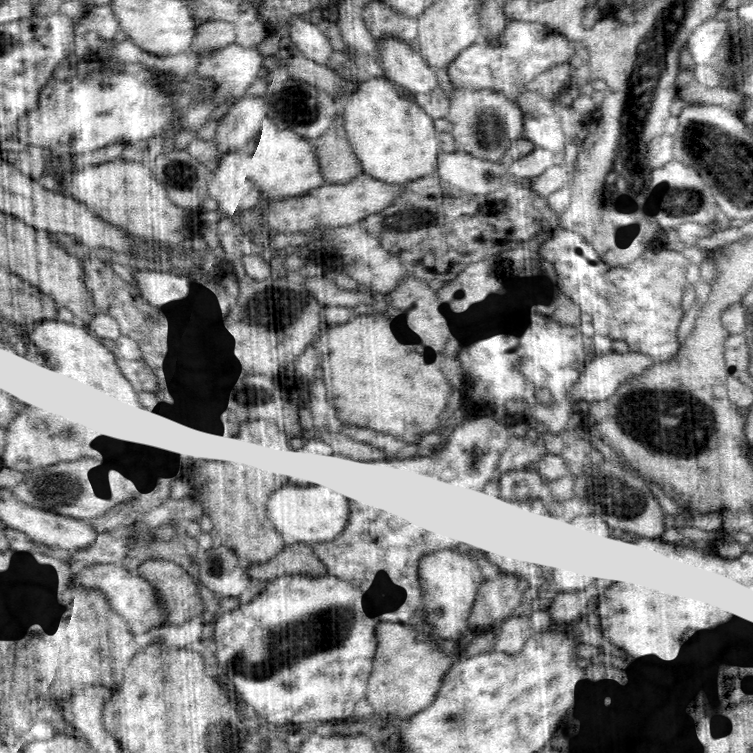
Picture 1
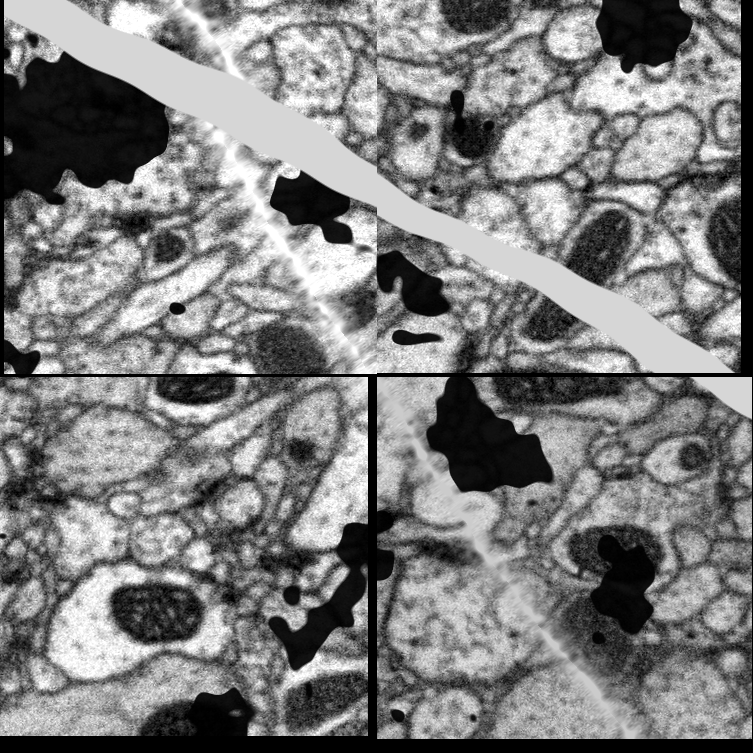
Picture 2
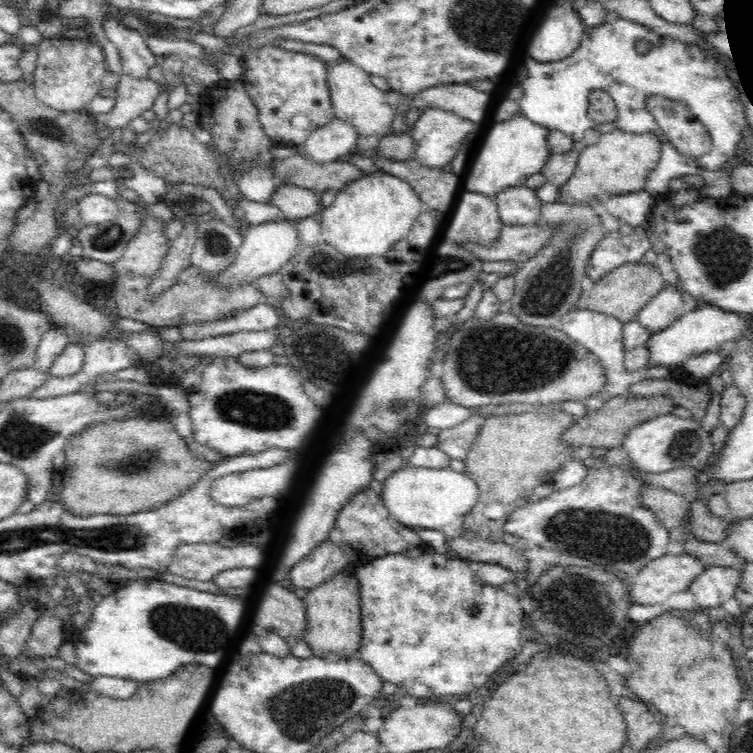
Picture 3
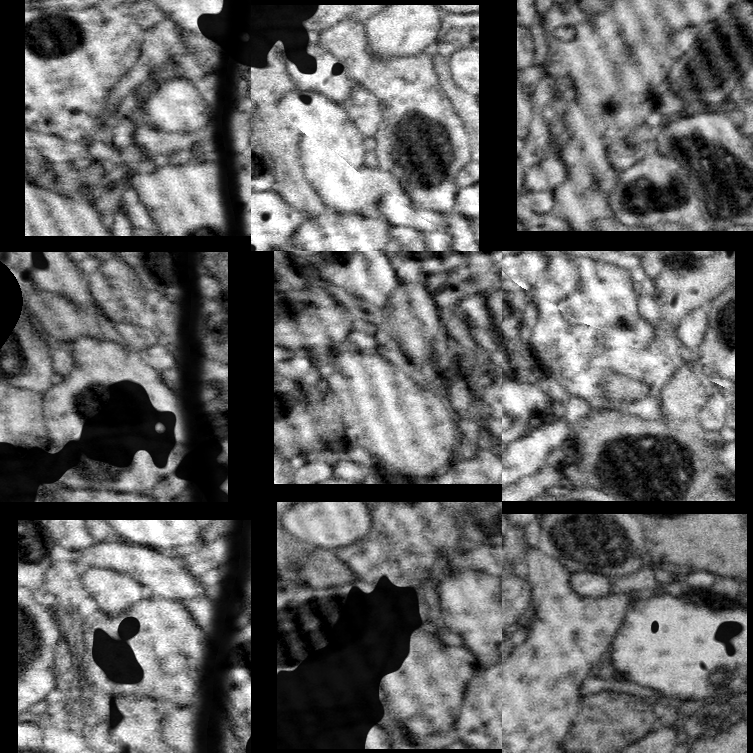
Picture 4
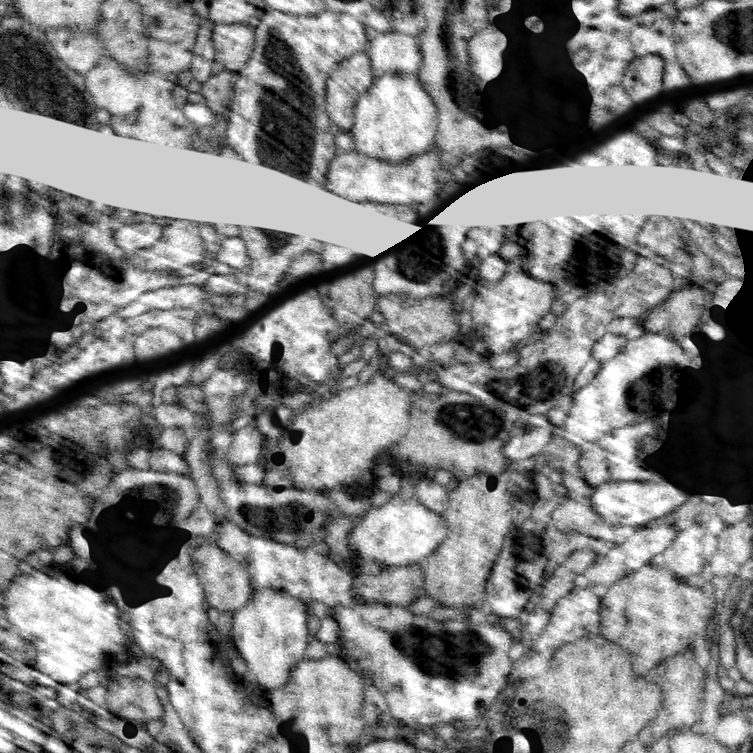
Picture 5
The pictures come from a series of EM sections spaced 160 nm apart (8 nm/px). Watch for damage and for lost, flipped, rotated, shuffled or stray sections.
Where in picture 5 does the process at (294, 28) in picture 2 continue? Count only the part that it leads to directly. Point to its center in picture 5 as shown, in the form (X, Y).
(233, 44)

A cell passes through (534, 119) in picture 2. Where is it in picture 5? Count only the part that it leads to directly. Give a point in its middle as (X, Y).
(421, 252)

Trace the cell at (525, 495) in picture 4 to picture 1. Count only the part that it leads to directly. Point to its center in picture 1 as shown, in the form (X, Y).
(521, 453)

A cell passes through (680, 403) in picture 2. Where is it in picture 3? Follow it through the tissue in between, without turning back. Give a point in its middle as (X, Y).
(607, 428)

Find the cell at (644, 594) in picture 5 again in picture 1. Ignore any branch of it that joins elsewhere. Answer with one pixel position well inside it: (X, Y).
(78, 641)

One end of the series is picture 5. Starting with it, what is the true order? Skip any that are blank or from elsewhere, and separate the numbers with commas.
5, 4, 1, 3, 2

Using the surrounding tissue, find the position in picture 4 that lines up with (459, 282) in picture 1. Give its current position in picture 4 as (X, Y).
(462, 319)

